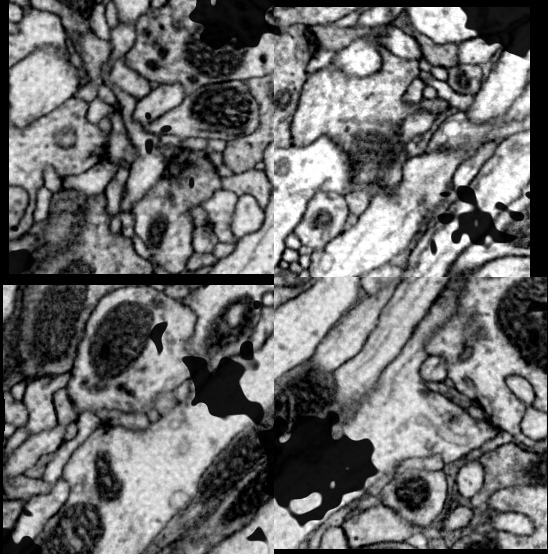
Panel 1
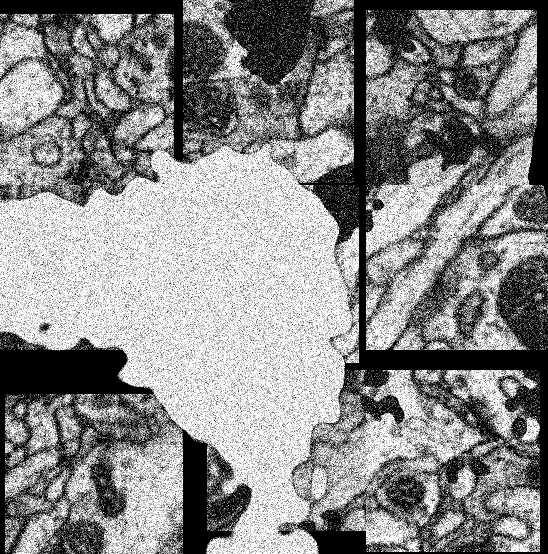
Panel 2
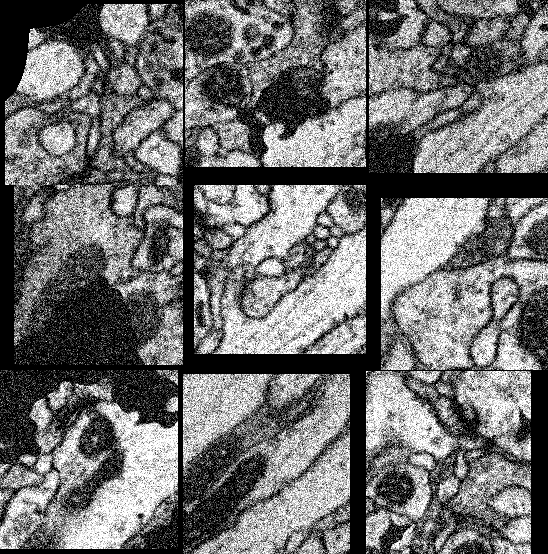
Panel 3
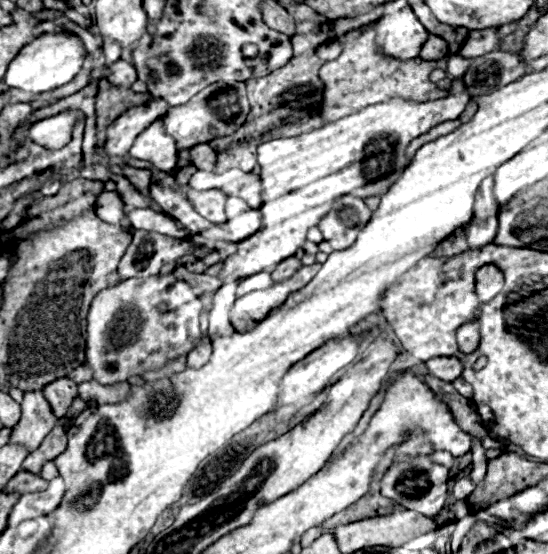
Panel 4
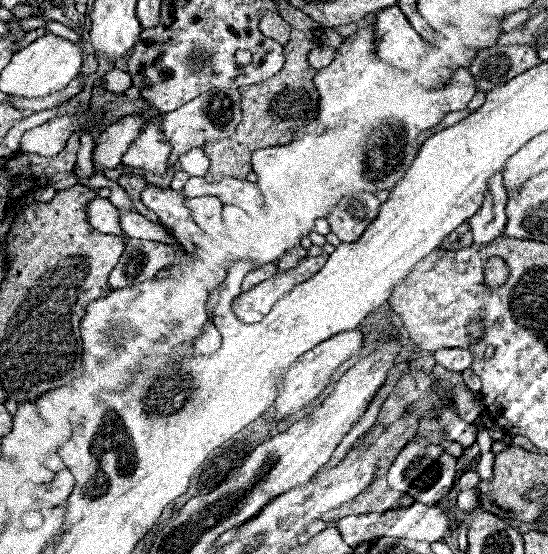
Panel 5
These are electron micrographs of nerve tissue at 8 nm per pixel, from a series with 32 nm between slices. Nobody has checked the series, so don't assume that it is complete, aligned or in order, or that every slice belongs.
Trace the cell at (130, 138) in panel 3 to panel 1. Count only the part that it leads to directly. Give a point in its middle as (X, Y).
(168, 97)

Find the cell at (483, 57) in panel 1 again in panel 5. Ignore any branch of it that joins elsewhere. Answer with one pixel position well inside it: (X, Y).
(485, 33)

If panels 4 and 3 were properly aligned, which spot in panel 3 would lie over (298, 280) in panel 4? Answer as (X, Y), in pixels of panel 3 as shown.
(309, 265)

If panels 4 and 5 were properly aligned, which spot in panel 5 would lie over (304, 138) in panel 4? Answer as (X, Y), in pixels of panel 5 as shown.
(298, 146)

